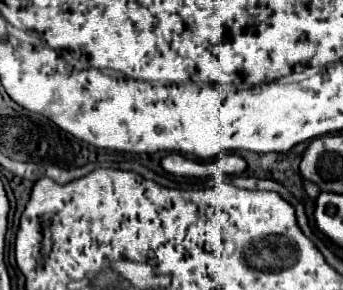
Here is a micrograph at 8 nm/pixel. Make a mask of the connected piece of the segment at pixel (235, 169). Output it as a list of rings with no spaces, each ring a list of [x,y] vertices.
[[[234,152],[221,153],[215,159],[215,163],[224,174],[242,174],[246,170],[246,161]]]

